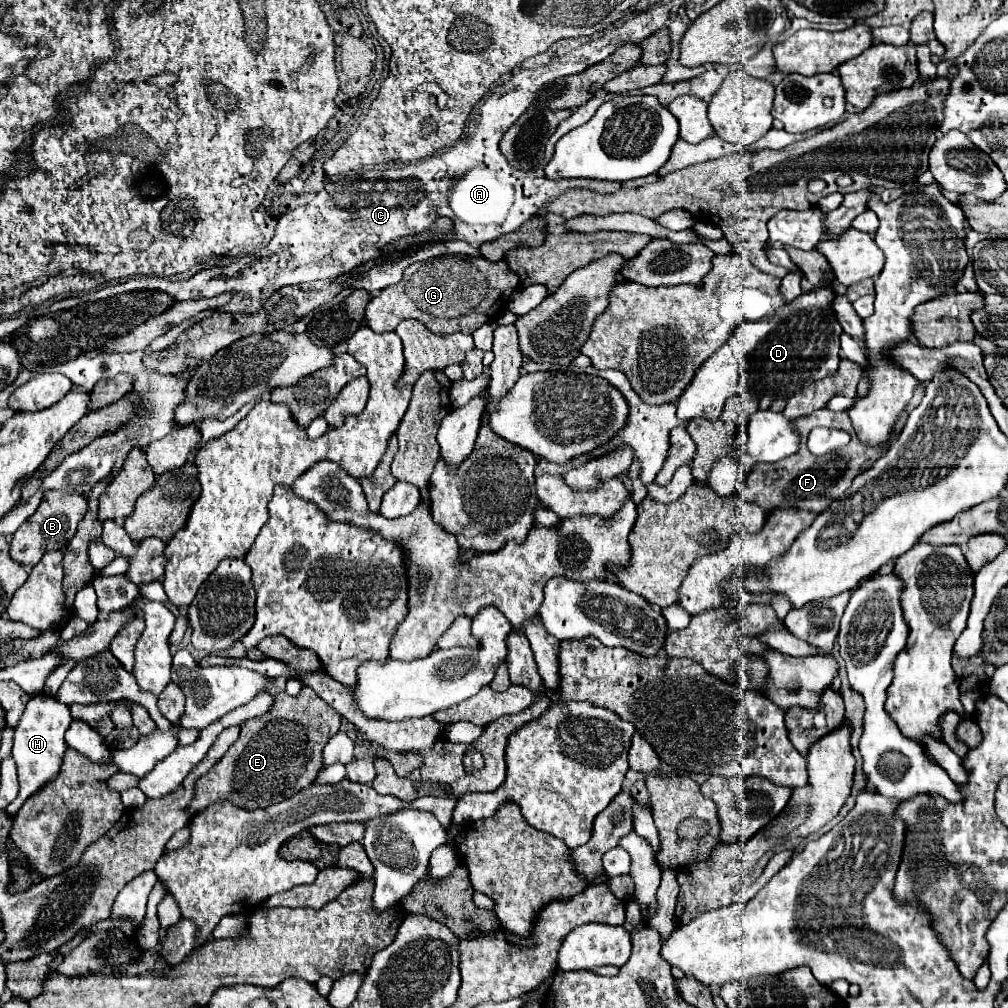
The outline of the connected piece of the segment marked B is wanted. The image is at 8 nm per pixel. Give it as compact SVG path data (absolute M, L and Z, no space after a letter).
M46 491L40 507L36 513L20 525L20 529L14 533L10 541L10 557L22 565L38 565L42 555L56 549L66 549L70 539L76 533L76 525L86 515L86 497L78 493L66 493L66 491Z

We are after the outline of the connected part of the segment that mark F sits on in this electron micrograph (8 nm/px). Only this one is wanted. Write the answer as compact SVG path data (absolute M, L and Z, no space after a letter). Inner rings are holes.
M820 409L814 411L806 417L800 417L794 421L796 429L802 433L802 447L796 455L770 463L770 465L762 465L758 463L754 467L754 471L750 473L750 477L746 479L746 485L742 485L740 495L746 497L746 501L750 503L758 503L766 513L776 509L776 507L802 507L814 513L822 513L826 511L834 499L842 497L842 493L846 493L846 489L850 487L850 481L858 475L864 473L864 469L868 469L878 457L882 457L882 453L886 453L886 449L890 449L890 443L886 445L870 445L870 449L866 449L866 445L862 445L862 441L858 441L858 437L854 437L854 429L850 425L850 417L846 411L842 413L832 413L828 409ZM836 417L842 417L838 423ZM814 425L832 425L834 429L844 429L850 435L850 443L844 449L826 453L824 457L814 457L810 455L810 451L806 449L806 437L808 431Z

